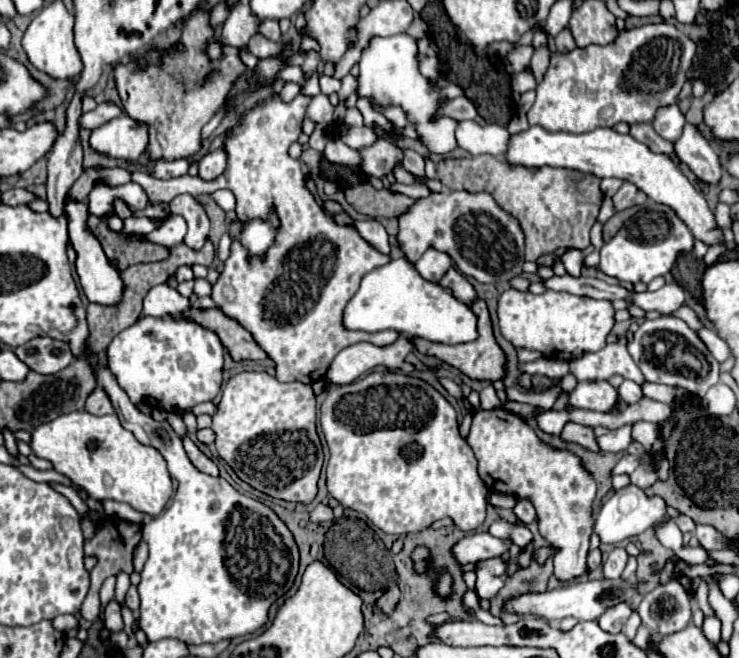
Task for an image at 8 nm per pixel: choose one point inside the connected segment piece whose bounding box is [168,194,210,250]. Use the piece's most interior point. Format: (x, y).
(198, 225)

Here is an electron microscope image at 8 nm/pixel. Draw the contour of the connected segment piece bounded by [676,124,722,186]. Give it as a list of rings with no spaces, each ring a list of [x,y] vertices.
[[[692,124],[684,126],[682,138],[676,142],[676,154],[692,170],[696,178],[704,180],[710,186],[716,186],[720,182],[722,166],[720,166],[718,154],[698,134],[698,130]]]

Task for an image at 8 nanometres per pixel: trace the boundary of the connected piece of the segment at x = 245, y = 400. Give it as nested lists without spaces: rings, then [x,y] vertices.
[[[240,372],[228,380],[214,414],[216,452],[226,460],[240,480],[252,488],[286,502],[312,502],[322,468],[322,444],[316,434],[316,396],[312,386],[302,382],[282,384],[266,372]]]

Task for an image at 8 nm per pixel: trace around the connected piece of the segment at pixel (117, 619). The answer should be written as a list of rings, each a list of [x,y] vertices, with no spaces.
[[[110,602],[108,606],[106,606],[106,610],[104,610],[104,626],[106,626],[106,630],[110,630],[112,634],[114,632],[120,632],[122,628],[124,628],[124,622],[122,622],[122,614],[120,614],[120,606],[118,606],[118,602]]]

